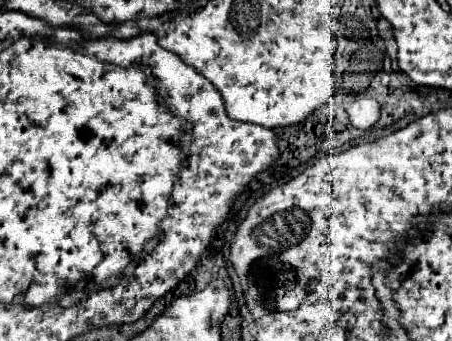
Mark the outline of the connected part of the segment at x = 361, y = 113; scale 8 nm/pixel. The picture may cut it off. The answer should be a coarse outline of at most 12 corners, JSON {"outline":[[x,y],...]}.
{"outline":[[357,99],[347,107],[351,125],[367,131],[377,125],[381,105]]}

